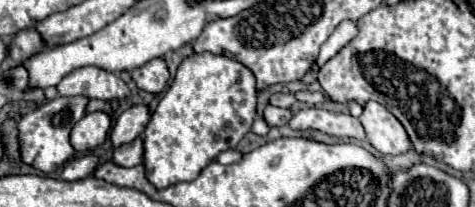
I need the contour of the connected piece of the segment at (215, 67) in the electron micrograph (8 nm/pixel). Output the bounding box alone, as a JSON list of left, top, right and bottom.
[143,53,255,191]

